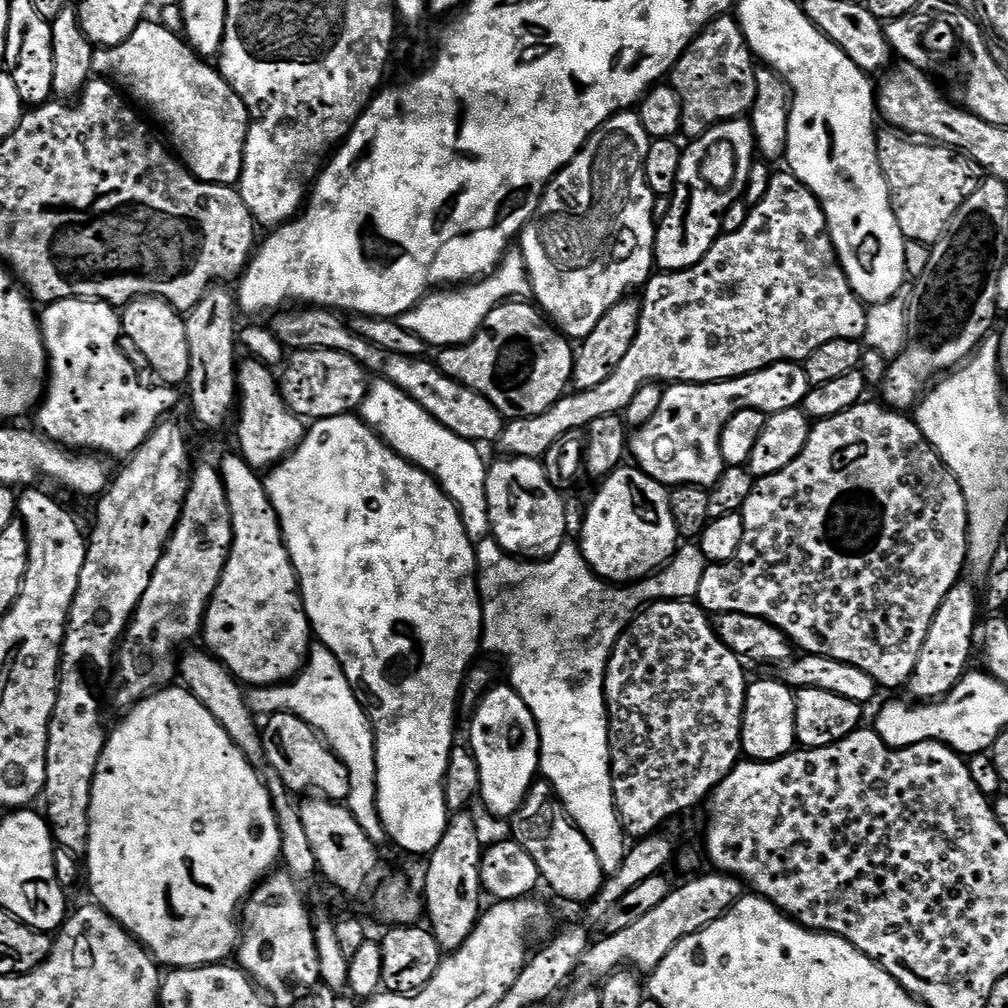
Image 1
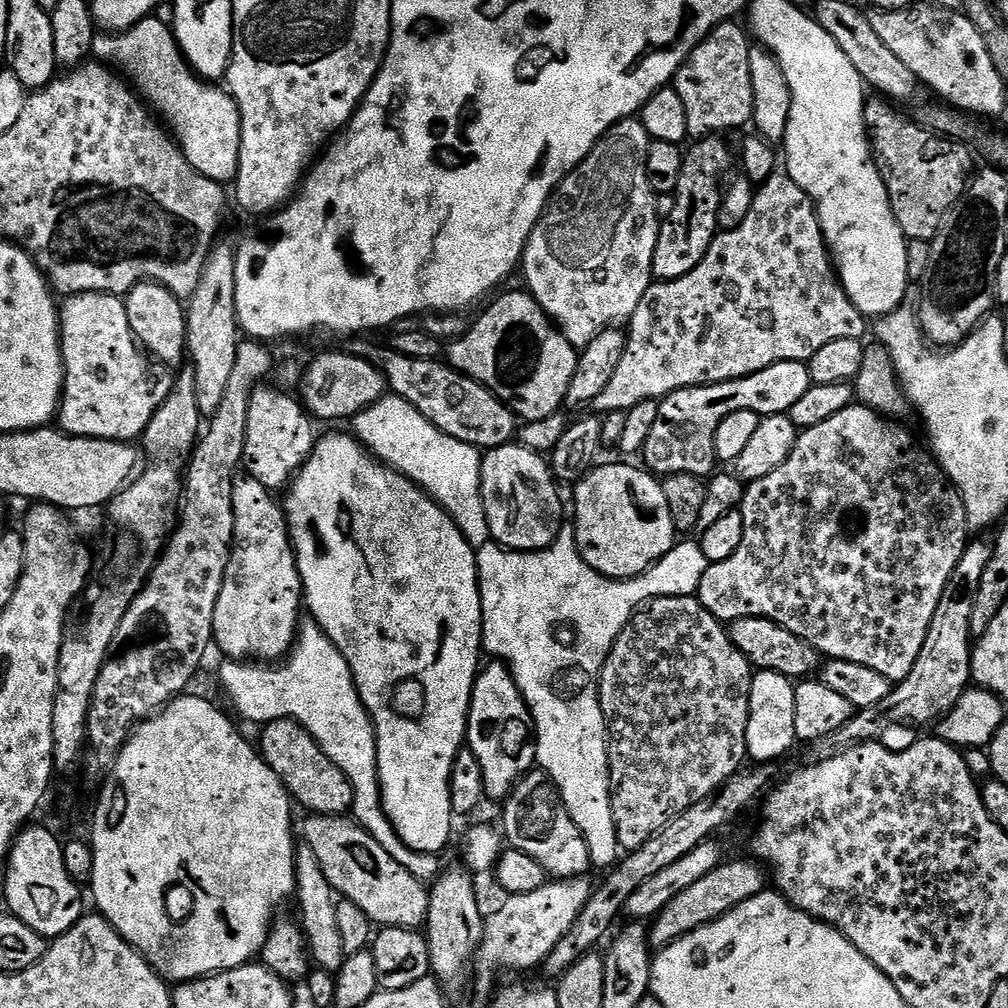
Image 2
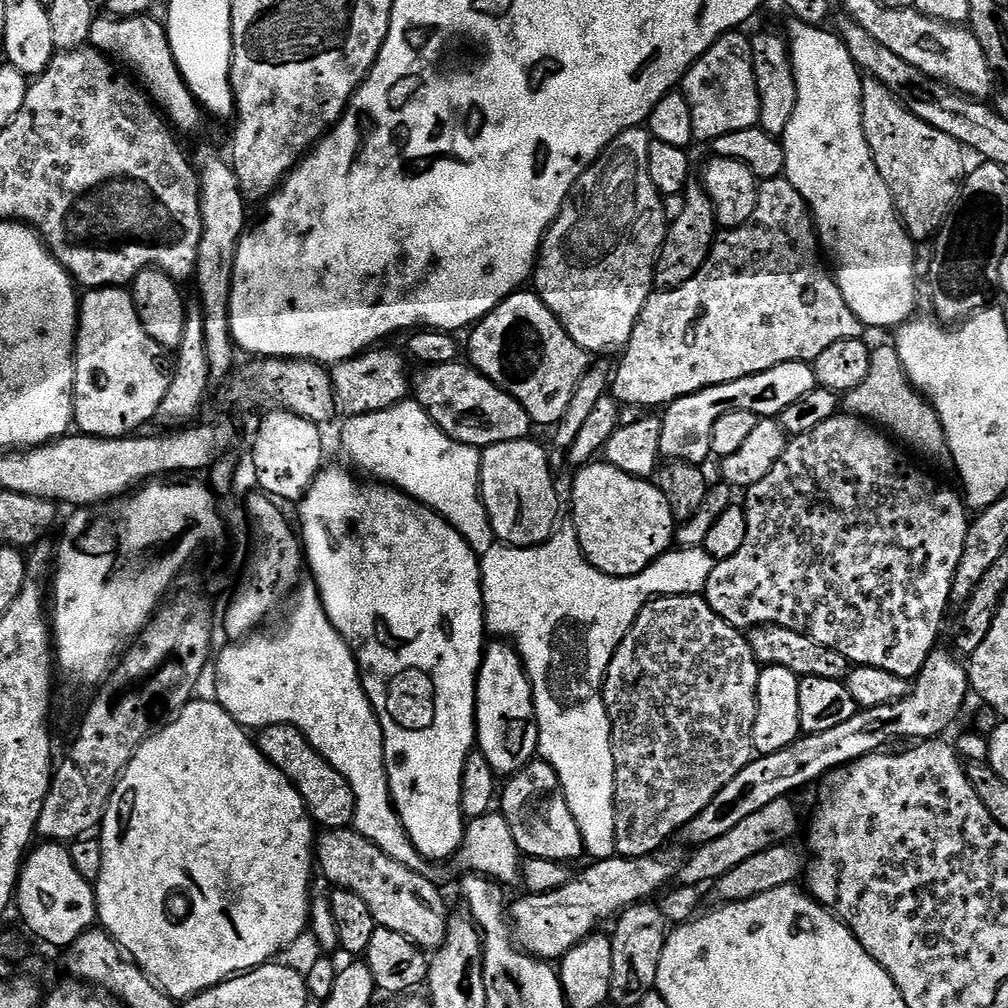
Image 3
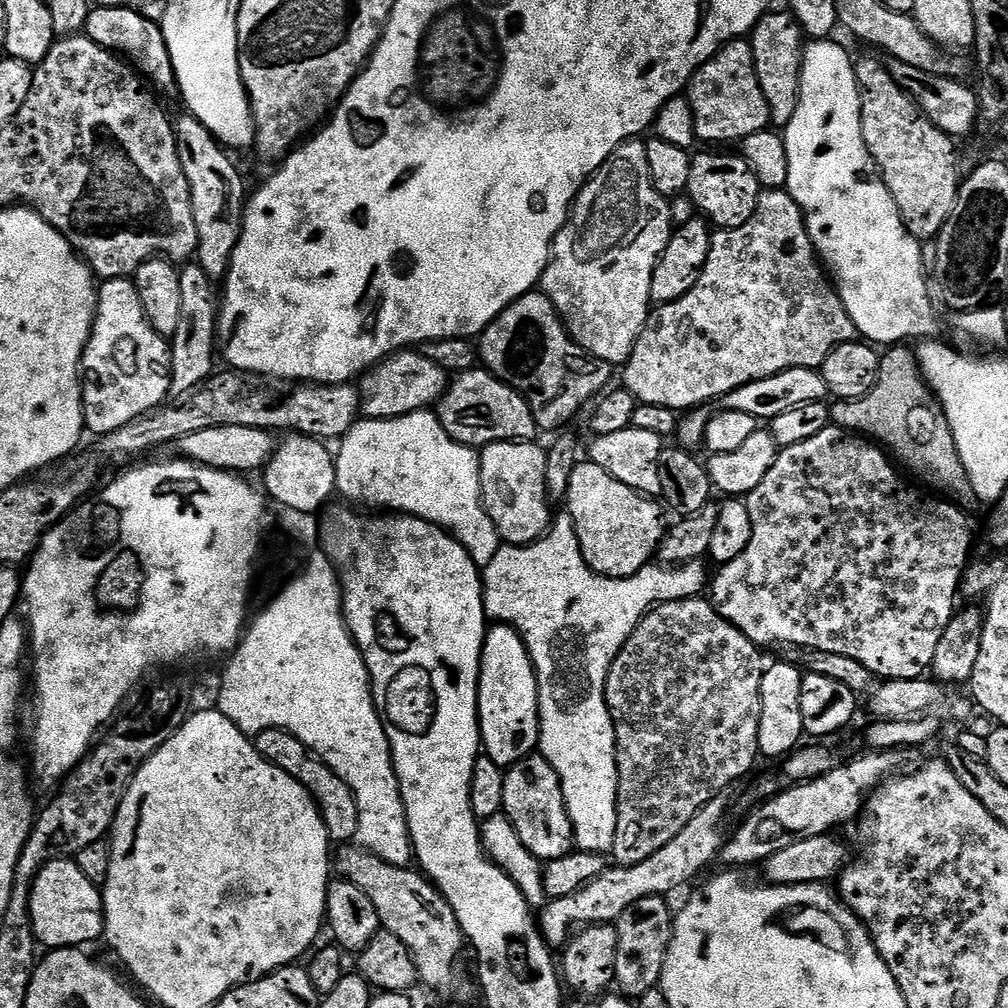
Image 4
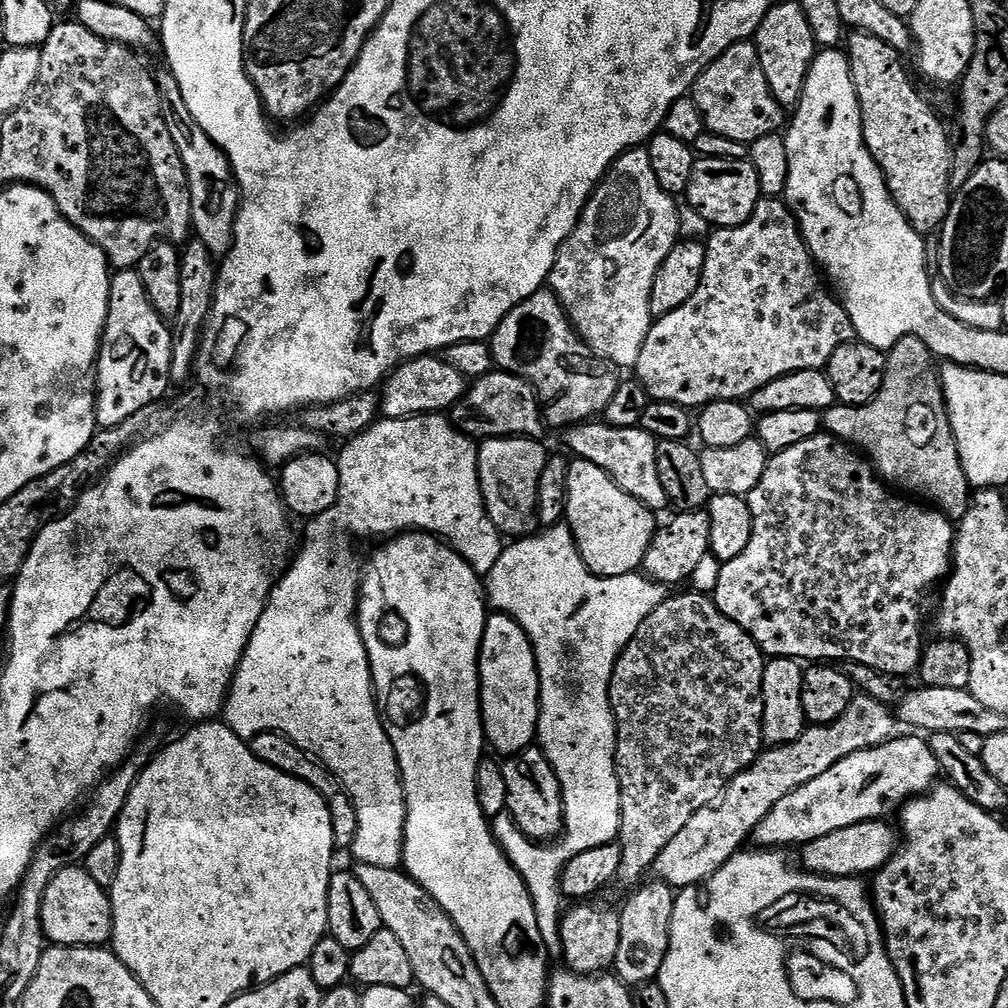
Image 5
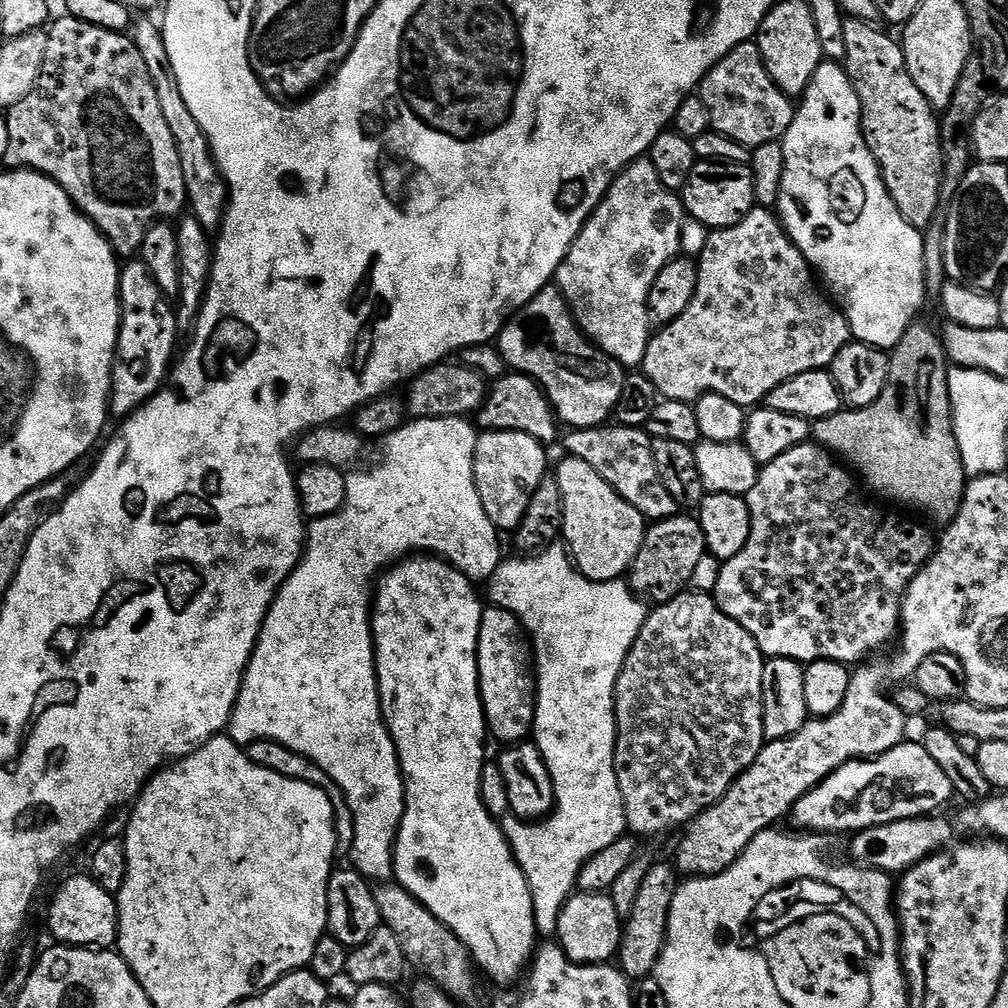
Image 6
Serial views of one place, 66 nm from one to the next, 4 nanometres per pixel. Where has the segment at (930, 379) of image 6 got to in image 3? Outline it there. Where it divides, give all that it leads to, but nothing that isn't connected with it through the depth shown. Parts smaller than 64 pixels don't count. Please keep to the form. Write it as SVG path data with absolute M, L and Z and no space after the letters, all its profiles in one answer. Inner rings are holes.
M891 343L872 348L870 374L866 374L866 382L843 397L842 408L847 415L859 416L861 420L867 420L869 424L883 430L917 457L943 457L947 453L948 439L938 414L910 382L902 366L902 358Z

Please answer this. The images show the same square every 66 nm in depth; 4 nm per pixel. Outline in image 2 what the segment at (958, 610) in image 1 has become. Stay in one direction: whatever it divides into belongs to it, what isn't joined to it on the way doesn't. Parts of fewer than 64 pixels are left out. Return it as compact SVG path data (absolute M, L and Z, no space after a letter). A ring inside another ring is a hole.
M976 538L969 543L968 547L965 548L962 558L958 562L958 566L954 566L954 574L950 578L950 582L946 586L946 590L942 590L942 602L938 602L938 610L934 612L934 622L930 622L930 630L926 632L926 642L922 644L922 654L918 654L918 658L914 662L914 666L910 670L910 674L902 681L899 681L893 687L892 693L885 698L882 703L880 703L879 708L861 708L850 718L850 722L846 722L846 726L842 726L837 732L830 737L831 743L836 743L840 745L836 746L851 746L853 744L866 744L869 742L876 742L881 739L881 736L888 727L894 726L895 724L904 724L909 726L917 726L916 724L928 724L931 720L935 722L940 722L943 718L950 713L955 708L955 704L962 698L964 693L968 691L970 685L974 680L974 637L972 631L970 630L970 618L974 615L974 601L978 595L978 586L982 582L982 574L986 571L986 566L990 563L990 558L992 557L993 545L988 544L984 541L984 538Z

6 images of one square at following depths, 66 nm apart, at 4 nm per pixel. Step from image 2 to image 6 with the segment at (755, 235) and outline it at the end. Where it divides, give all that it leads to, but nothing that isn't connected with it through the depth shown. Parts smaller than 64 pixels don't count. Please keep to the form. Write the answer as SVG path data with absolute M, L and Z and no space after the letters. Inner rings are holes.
M753 207L752 212L746 214L746 218L742 218L740 224L710 231L705 248L699 254L698 267L700 273L698 274L698 290L694 294L694 302L690 302L690 306L686 306L686 310L682 310L682 314L678 314L678 318L674 318L674 322L659 329L649 339L646 346L642 371L646 378L650 378L650 382L654 382L657 393L663 399L695 405L696 401L702 399L706 393L713 392L722 398L730 398L730 402L738 402L738 406L742 406L745 410L751 410L763 405L767 401L768 395L774 390L778 390L778 386L782 386L782 382L790 382L790 378L798 378L798 374L831 369L834 358L838 358L838 350L842 350L853 339L852 327L848 325L848 319L822 291L821 285L814 275L812 265L800 253L796 243L789 238L787 230L780 223L779 215L767 207Z

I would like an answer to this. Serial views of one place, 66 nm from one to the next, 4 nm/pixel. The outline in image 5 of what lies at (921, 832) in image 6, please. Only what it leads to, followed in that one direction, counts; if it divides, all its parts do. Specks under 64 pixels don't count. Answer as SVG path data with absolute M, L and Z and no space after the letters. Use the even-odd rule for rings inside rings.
M887 819L867 820L854 826L846 826L842 830L834 830L834 834L822 834L822 838L814 838L814 842L803 845L799 849L799 867L816 876L833 876L839 880L849 878L868 878L880 871L886 862L896 853L898 832L888 825Z

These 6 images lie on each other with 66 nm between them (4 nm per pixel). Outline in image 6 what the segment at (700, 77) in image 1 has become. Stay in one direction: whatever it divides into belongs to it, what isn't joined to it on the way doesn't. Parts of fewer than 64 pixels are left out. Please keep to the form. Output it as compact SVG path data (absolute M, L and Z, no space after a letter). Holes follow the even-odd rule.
M755 42L734 46L734 50L730 50L730 54L726 54L726 58L722 58L705 74L704 80L699 86L698 95L706 104L707 113L710 114L711 131L713 133L721 132L726 139L741 144L747 150L758 148L764 143L783 141L796 117L793 97L787 96L774 82L774 78L770 78L766 66L762 62L762 54Z

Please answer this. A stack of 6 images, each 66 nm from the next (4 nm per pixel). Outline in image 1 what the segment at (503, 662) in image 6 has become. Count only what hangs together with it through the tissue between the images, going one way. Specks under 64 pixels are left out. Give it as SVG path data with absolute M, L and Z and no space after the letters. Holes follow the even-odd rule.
M493 686L484 693L479 704L474 709L476 717L472 720L472 741L470 747L476 755L478 774L480 775L479 799L496 816L512 817L528 797L528 791L540 772L540 731L536 725L534 714L522 702L522 698L511 686Z

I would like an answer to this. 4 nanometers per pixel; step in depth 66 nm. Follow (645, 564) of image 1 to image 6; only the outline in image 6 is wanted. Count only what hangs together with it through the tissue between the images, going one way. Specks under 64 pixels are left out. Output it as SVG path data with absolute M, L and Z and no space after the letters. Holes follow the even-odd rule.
M565 455L564 461L554 468L558 486L562 486L564 518L562 540L566 545L576 568L591 580L606 582L619 580L631 569L634 558L644 541L646 521L630 502L619 496L594 470L594 466L582 462L582 458Z

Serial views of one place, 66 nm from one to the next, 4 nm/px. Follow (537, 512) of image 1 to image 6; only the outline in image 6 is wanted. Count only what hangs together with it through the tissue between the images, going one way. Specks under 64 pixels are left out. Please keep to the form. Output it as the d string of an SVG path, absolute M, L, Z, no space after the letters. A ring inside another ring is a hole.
M484 432L477 439L474 454L474 478L477 494L482 500L490 522L499 530L515 530L526 514L526 506L530 506L530 498L534 498L534 490L543 482L548 468L548 456L545 445L539 444L530 434L521 432Z

